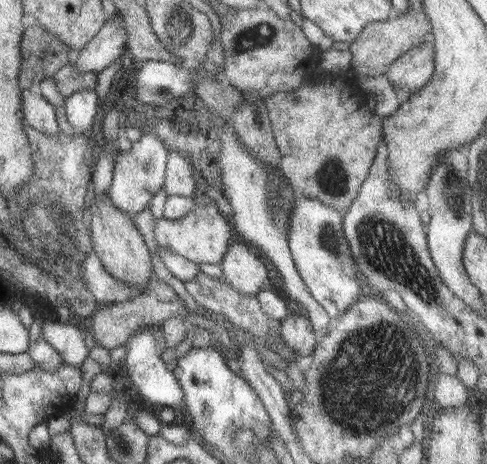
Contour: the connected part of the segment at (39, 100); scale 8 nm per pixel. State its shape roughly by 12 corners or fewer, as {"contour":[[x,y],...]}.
{"contour":[[22,90],[27,124],[43,134],[60,129],[52,103]]}

